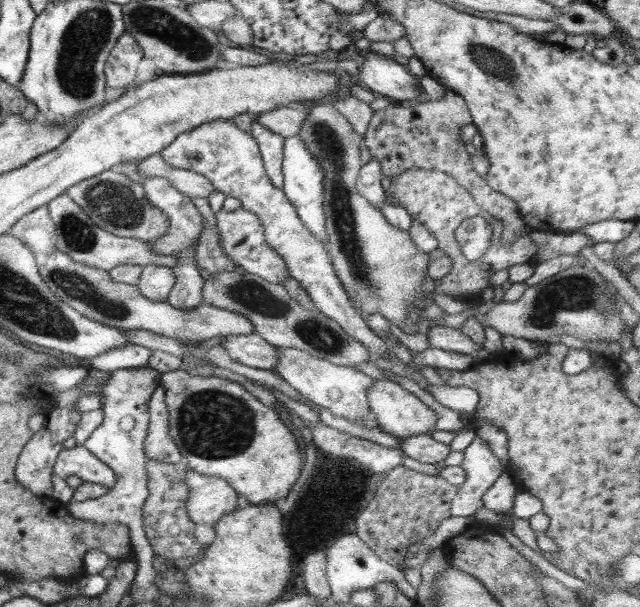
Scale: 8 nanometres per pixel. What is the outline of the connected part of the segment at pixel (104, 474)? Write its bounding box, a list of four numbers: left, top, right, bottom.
[53,444,117,489]

